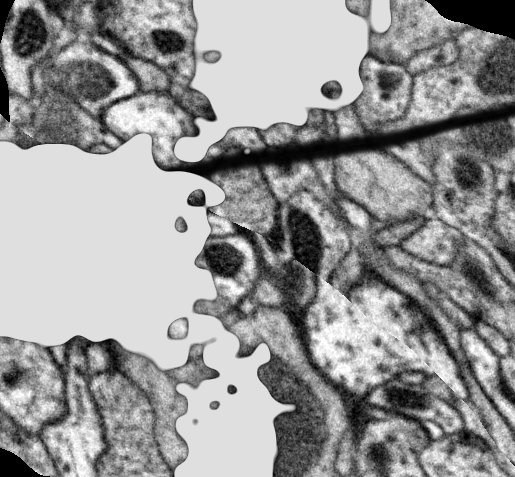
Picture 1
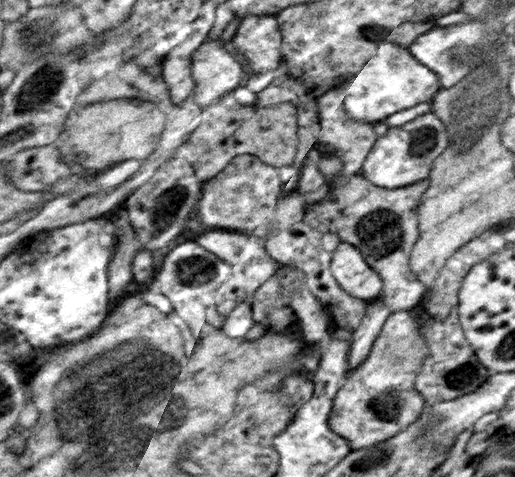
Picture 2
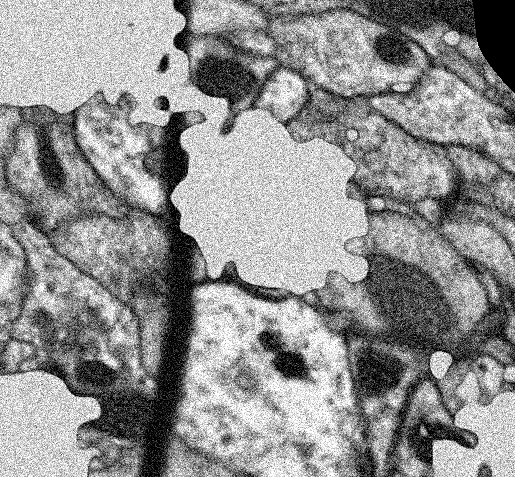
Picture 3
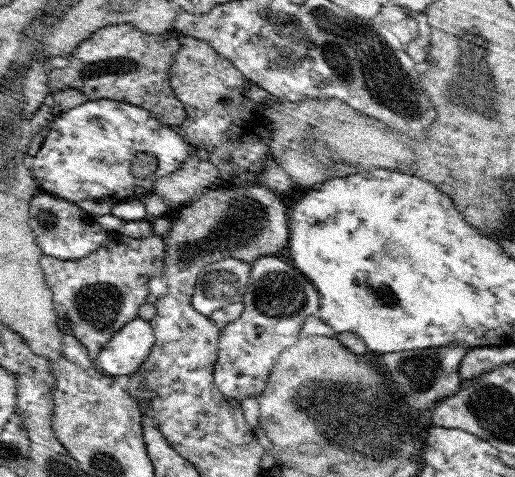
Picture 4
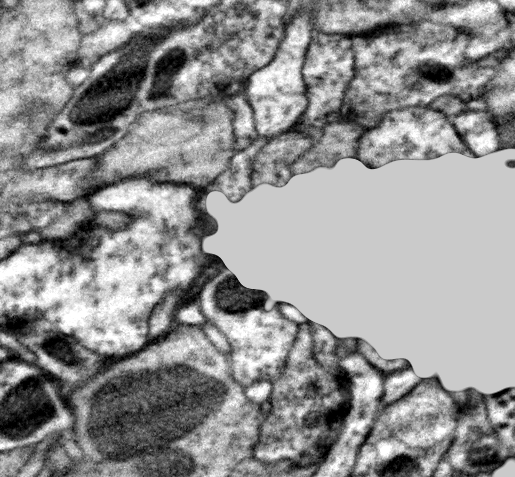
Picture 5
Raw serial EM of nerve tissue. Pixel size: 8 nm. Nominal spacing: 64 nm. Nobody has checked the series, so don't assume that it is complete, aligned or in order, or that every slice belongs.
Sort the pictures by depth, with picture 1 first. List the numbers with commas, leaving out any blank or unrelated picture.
1, 2, 5, 4, 3

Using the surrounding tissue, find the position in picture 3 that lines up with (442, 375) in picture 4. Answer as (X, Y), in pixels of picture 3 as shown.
(385, 399)

